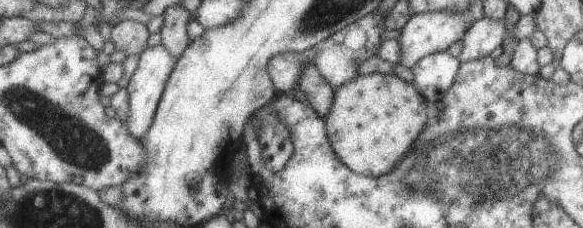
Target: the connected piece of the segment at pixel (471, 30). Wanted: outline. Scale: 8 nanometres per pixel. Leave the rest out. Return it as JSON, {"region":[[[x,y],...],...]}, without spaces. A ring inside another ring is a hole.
{"region":[[[484,17],[473,21],[462,38],[462,50],[457,56],[459,64],[489,55],[501,46],[504,32],[502,21]]]}

